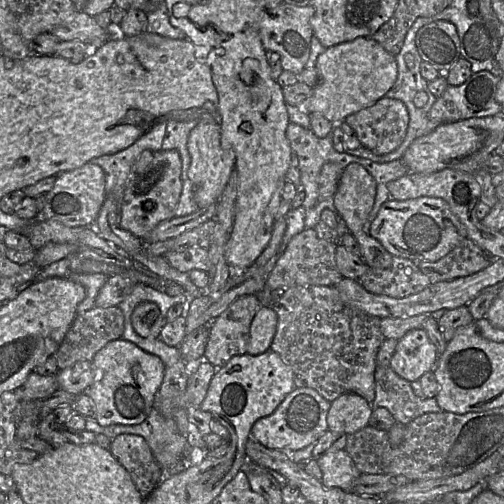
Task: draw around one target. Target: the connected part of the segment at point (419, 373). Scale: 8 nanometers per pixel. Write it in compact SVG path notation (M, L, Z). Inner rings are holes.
M422 328L408 331L398 340L390 368L401 378L412 382L433 371L438 362L436 347Z

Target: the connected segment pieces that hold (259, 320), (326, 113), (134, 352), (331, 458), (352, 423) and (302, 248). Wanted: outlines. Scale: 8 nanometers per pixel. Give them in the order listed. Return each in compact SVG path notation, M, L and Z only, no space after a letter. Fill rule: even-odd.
M261 306L250 325L247 354L258 355L270 350L277 329L277 314Z
M358 37L353 41L326 48L318 56L315 69L318 73L318 82L313 87L312 96L304 105L297 107L302 107L308 114L320 113L332 123L340 123L347 116L374 105L395 84L398 75L395 56L387 52L377 41L370 37Z
M125 339L110 341L91 361L97 371L97 380L85 391L95 405L97 423L109 425L138 425L145 421L154 407L165 373L165 364L156 355L148 353Z
M345 449L323 455L317 462L322 471L321 483L325 487L352 492L353 483L361 473Z
M342 394L331 402L327 415L328 430L353 434L368 425L372 410L371 404L361 396Z
M305 228L290 239L277 258L266 281L266 287L275 291L285 291L298 286L335 287L343 278L335 261L337 244L319 239L313 228Z

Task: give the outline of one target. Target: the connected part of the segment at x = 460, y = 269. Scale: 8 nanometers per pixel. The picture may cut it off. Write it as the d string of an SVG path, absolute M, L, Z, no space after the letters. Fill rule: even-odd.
M468 238L463 239L438 261L414 263L431 283L466 277L485 269L490 264L485 251Z

